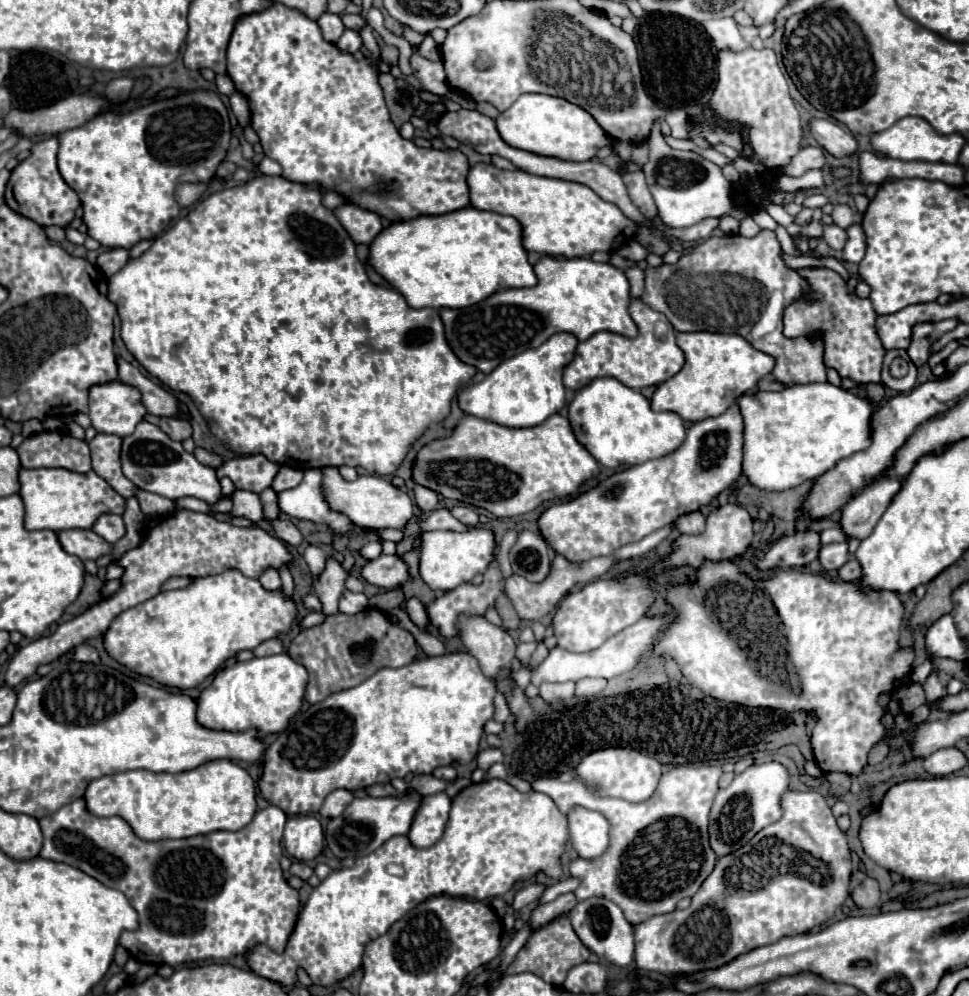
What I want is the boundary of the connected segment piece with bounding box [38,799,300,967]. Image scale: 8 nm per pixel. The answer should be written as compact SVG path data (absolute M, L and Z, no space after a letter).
M76 799L74 803L68 803L66 807L58 809L56 813L42 817L40 821L40 829L44 833L44 845L40 851L42 859L52 859L52 861L62 861L62 863L70 863L72 867L78 867L80 871L84 871L86 875L94 877L96 881L100 881L102 885L122 891L130 905L136 909L138 913L138 923L140 927L136 931L122 931L120 935L120 945L140 963L154 963L154 965L182 965L182 963L190 963L190 961L202 961L202 959L230 959L232 955L242 955L248 949L252 949L256 943L264 943L274 951L282 951L286 947L286 939L290 937L290 931L294 929L296 923L296 915L300 911L300 897L298 891L292 889L284 875L282 875L282 867L280 867L280 859L282 859L282 831L286 825L286 813L274 805L258 811L254 815L254 819L242 827L240 831L214 831L214 833L206 833L206 835L196 835L196 837L188 837L188 839L166 839L166 841L142 841L134 835L134 831L130 829L130 825L122 819L122 817L108 817L108 819L100 819L94 817L86 811L86 803L84 799Z

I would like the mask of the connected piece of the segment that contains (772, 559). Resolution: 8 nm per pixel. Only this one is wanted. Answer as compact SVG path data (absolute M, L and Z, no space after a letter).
M798 531L778 539L764 559L758 561L760 571L772 571L776 567L804 567L816 561L820 549L820 535L814 531Z

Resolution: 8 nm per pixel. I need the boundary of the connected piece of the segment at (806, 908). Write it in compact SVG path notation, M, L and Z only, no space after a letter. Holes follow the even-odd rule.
M788 791L782 797L782 809L784 815L778 823L764 827L738 851L722 855L716 861L714 871L694 893L688 909L650 917L636 927L636 965L640 969L660 975L714 969L754 947L770 945L786 935L806 933L834 917L836 909L844 905L850 889L852 857L846 833L836 825L836 817L818 791ZM752 853L758 857L758 863L750 859Z

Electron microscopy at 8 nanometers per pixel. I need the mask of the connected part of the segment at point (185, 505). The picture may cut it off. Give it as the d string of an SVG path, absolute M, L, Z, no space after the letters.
M182 497L176 501L176 507L178 509L190 509L190 511L200 511L200 513L210 513L210 515L216 515L212 513L212 507L202 501L202 499L194 499L194 497Z

